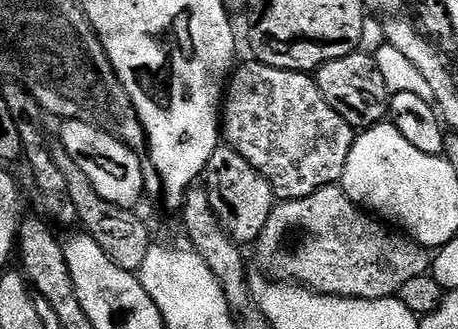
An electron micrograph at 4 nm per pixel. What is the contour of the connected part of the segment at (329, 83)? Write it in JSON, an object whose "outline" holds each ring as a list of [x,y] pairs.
{"outline":[[[357,51],[345,58],[337,58],[318,69],[314,78],[319,83],[325,102],[333,106],[333,110],[337,110],[337,114],[341,114],[341,118],[345,118],[345,122],[349,122],[352,128],[371,128],[388,119],[393,93],[387,88],[374,55]]]}

